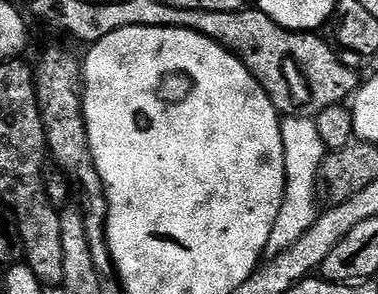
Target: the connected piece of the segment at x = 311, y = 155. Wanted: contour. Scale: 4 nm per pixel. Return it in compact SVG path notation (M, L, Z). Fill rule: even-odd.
M287 117L281 122L281 137L285 153L285 173L287 174L287 192L281 205L281 213L277 213L277 221L273 225L273 233L269 233L267 251L277 256L287 247L292 247L305 232L313 226L321 214L321 180L319 170L323 164L325 148L321 141L321 133L317 133L317 125L311 117Z

